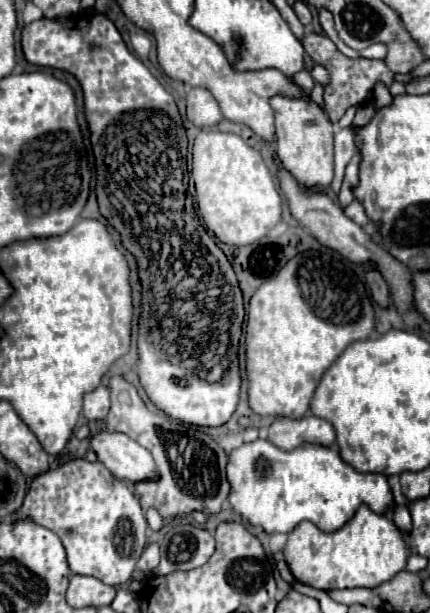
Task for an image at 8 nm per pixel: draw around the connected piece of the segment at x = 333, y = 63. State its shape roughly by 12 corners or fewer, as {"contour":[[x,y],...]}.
{"contour":[[316,32],[302,40],[316,64],[330,70],[324,108],[338,122],[366,104],[394,72],[384,60],[346,58]]}

